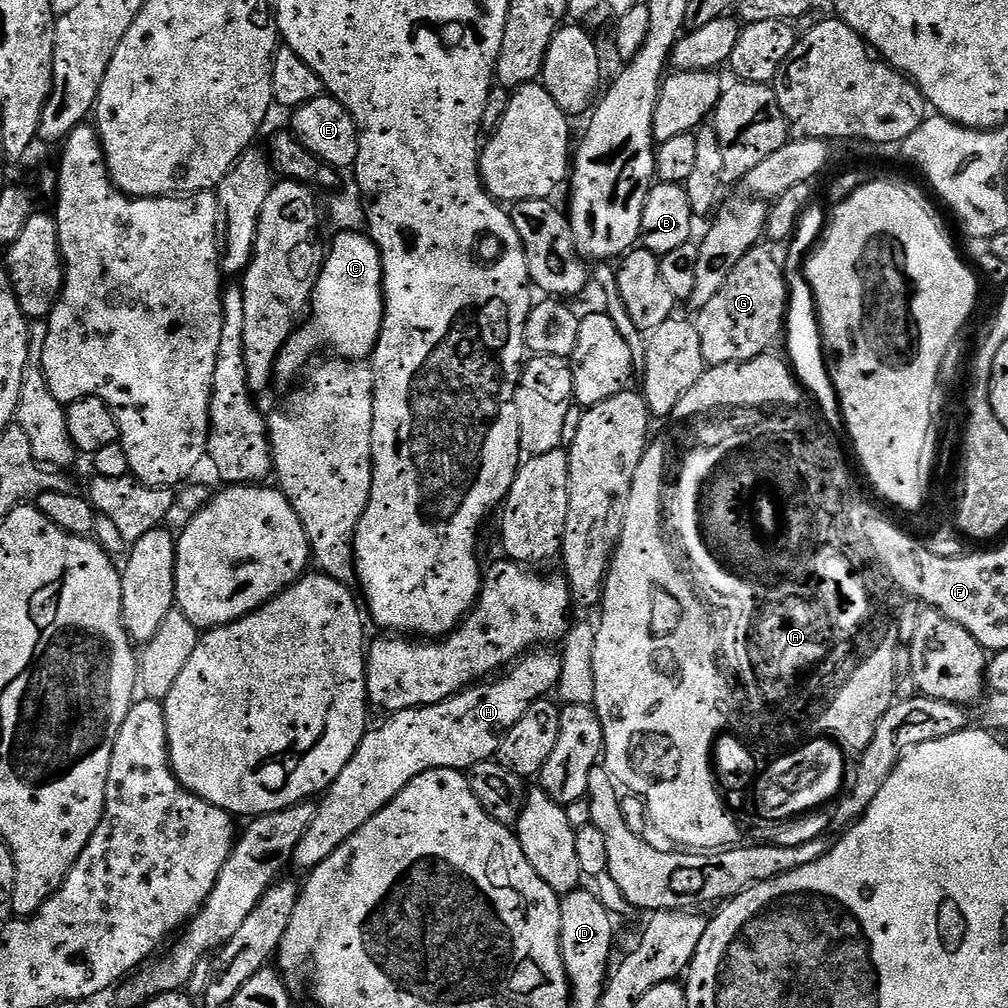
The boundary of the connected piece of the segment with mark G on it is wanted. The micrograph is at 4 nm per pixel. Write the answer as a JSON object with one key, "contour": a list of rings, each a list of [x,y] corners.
{"contour":[[[757,246],[749,250],[746,258],[734,266],[726,286],[718,290],[711,302],[695,313],[694,323],[698,339],[702,341],[702,358],[705,365],[743,364],[755,361],[776,339],[785,327],[789,301],[788,284],[781,261],[771,247]]]}

